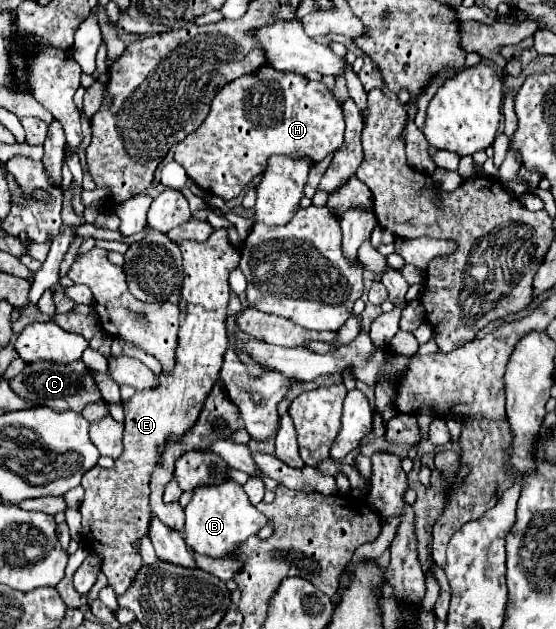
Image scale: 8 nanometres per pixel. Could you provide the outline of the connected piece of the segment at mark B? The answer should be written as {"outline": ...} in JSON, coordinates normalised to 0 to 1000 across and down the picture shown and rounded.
{"outline":[[[406,763],[388,773],[363,773],[349,779],[349,789],[335,804],[331,862],[345,878],[371,881],[378,887],[414,887],[428,868],[475,839],[478,830],[478,820],[450,801],[439,776],[421,763]]]}

